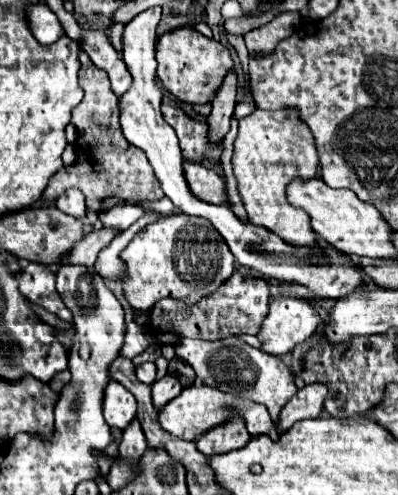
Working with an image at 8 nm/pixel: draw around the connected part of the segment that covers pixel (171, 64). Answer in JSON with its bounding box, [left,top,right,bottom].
[157,27,235,105]

